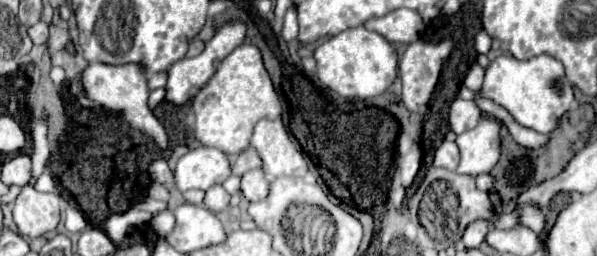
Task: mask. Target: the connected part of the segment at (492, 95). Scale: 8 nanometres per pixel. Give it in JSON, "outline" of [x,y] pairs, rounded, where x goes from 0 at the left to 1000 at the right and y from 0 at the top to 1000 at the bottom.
{"outline":[[[854,215],[831,223],[814,270],[807,371],[848,418],[871,488],[901,520],[921,520],[931,504],[935,473],[961,395],[961,355],[945,293],[945,262],[938,238],[918,215],[905,215],[884,238],[868,238]]]}

